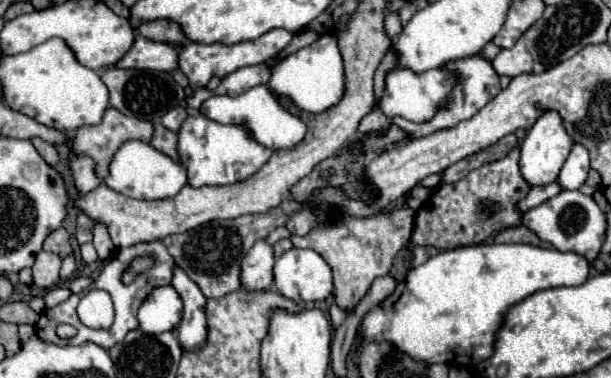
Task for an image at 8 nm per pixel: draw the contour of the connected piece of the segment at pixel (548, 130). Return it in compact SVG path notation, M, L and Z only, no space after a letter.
M550 111L550 113L544 113L536 123L534 127L528 131L526 139L522 141L520 145L520 173L522 177L526 179L526 183L530 187L534 185L548 185L548 183L554 183L558 173L560 173L560 167L562 163L566 161L570 149L572 149L572 141L568 137L568 133L562 129L562 119L558 117L558 113Z

